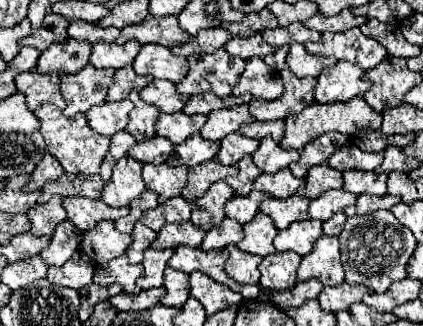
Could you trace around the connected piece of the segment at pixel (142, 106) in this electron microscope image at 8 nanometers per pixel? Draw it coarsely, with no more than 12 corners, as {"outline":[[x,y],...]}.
{"outline":[[131,92],[135,108],[129,114],[127,132],[137,142],[155,136],[159,108]]}

